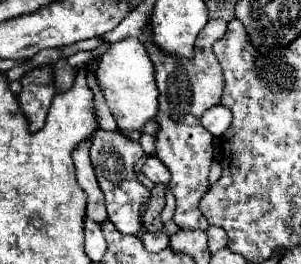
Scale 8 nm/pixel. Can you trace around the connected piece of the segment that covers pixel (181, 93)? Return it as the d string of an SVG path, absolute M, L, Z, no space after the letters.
M210 20L204 30L200 32L200 36L196 38L196 46L194 52L196 56L192 60L178 60L176 56L168 56L164 52L160 52L154 44L152 38L148 36L146 48L148 54L154 62L156 68L156 84L160 90L160 112L156 116L158 124L160 124L160 132L156 134L156 156L168 166L172 178L168 182L172 194L176 196L176 212L174 212L174 222L178 224L178 228L182 230L206 230L208 228L208 220L204 220L202 212L198 210L198 202L200 198L208 192L210 184L208 184L208 174L210 174L210 164L212 164L212 134L200 124L200 116L204 114L204 110L220 104L220 96L224 90L224 76L222 76L222 68L212 52L212 44L216 40L220 40L226 34L226 22L224 20Z

